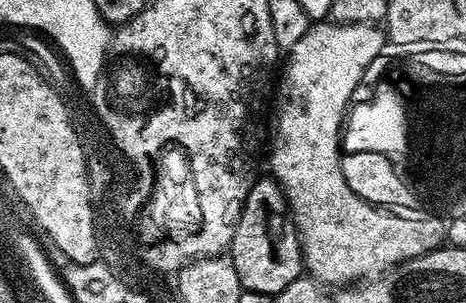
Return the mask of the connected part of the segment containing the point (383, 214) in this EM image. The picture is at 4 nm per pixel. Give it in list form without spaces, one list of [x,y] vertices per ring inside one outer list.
[[[320,19],[309,24],[306,35],[294,43],[294,47],[287,50],[288,62],[284,65],[284,78],[280,81],[280,106],[276,109],[276,142],[272,145],[272,170],[271,176],[280,184],[280,190],[284,193],[284,200],[288,202],[288,212],[292,218],[296,232],[300,234],[300,249],[304,253],[304,267],[311,276],[325,286],[348,287],[353,283],[363,282],[373,275],[379,274],[385,269],[391,269],[393,265],[401,265],[403,261],[408,261],[418,255],[426,255],[430,251],[441,248],[446,241],[446,225],[436,217],[408,217],[412,215],[397,215],[387,208],[381,208],[367,202],[366,199],[359,198],[346,183],[346,177],[342,173],[340,166],[342,156],[342,126],[345,124],[346,114],[353,104],[353,93],[360,82],[364,81],[364,72],[370,66],[374,58],[386,49],[386,33],[379,24],[367,25],[366,23],[350,23],[341,25],[331,19]]]

